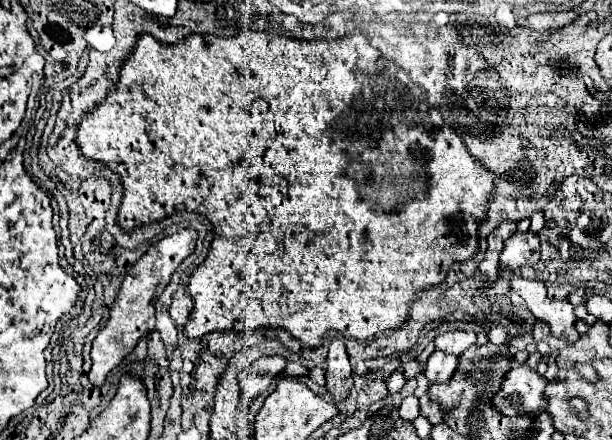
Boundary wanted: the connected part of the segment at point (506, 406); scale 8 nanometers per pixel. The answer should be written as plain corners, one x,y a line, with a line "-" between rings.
514,364
506,374
500,392
494,396
494,408
504,416
518,414
542,414
544,412
544,388
550,380
540,376
526,364

